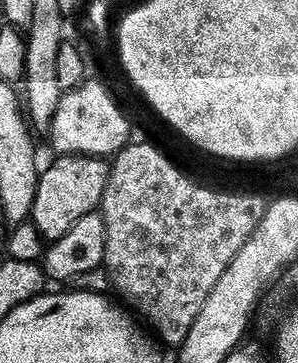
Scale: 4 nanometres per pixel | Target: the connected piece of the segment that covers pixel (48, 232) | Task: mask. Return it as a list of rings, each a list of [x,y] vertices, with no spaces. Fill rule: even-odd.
[[[55,155],[52,160],[47,171],[38,172],[39,180],[29,216],[30,222],[37,225],[47,241],[54,241],[69,233],[69,229],[73,229],[81,217],[102,204],[111,172],[108,160],[98,155]]]

